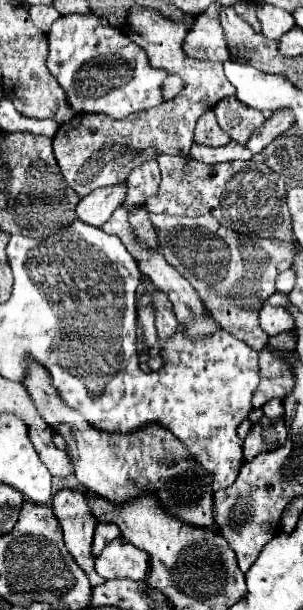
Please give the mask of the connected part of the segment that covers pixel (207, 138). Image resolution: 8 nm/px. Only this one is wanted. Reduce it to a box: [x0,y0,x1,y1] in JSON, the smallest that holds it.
[194,112,230,146]

